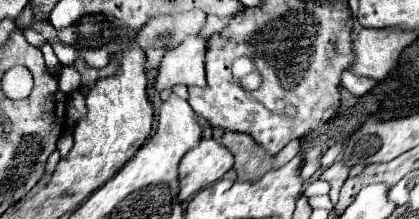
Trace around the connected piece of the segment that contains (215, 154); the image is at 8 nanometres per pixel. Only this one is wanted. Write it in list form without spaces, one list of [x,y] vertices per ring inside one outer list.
[[[200,140],[180,162],[180,202],[220,180],[234,164],[228,148],[216,140]]]

